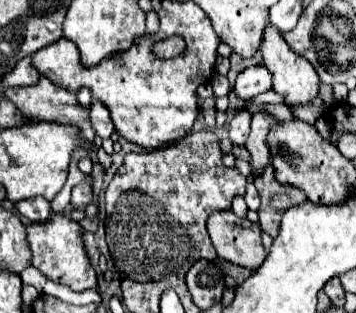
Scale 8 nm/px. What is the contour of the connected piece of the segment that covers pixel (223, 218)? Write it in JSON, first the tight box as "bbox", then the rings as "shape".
{"bbox":[207,211,265,271],"shape":[[[217,211],[209,217],[207,229],[221,259],[251,271],[265,261],[261,229],[249,219],[239,219],[233,211]]]}

